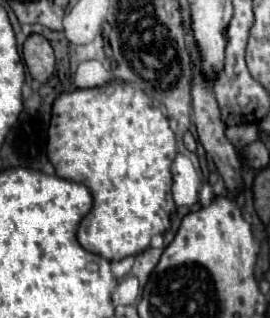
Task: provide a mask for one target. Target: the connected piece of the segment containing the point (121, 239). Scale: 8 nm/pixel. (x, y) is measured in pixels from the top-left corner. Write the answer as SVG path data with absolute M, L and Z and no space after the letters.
M109 81L93 89L75 89L61 93L51 109L47 157L61 179L83 183L93 195L93 209L83 217L77 229L77 241L91 253L109 261L121 261L145 251L153 235L163 235L171 225L175 203L171 199L171 163L177 155L175 133L167 117L151 99L125 81Z

